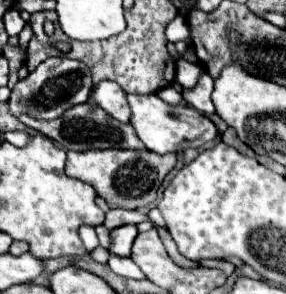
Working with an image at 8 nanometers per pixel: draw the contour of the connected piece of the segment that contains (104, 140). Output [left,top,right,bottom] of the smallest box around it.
[18,101,144,151]

